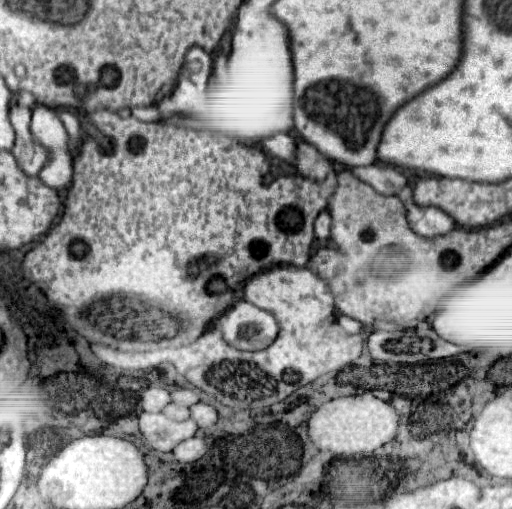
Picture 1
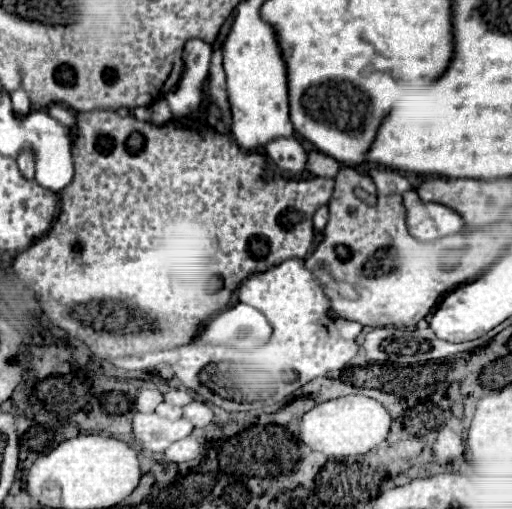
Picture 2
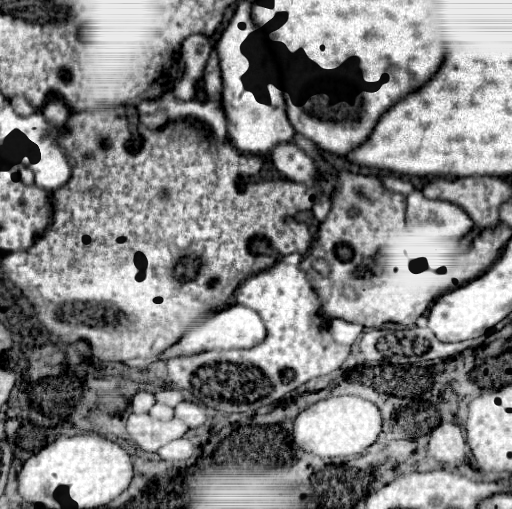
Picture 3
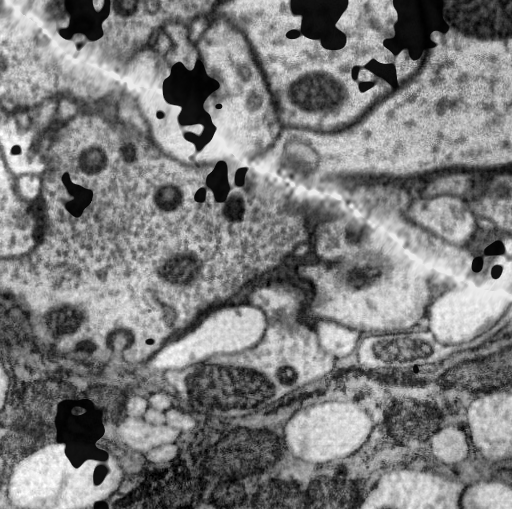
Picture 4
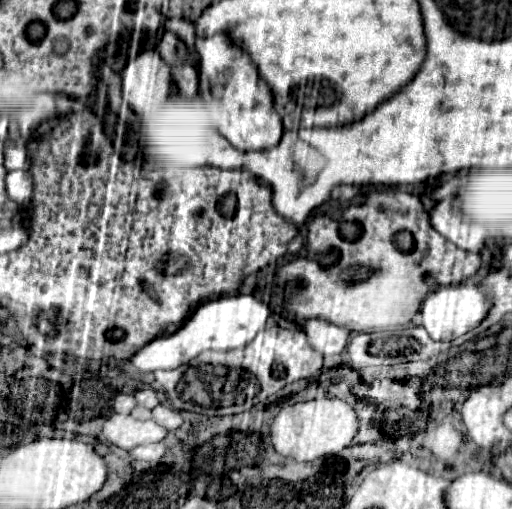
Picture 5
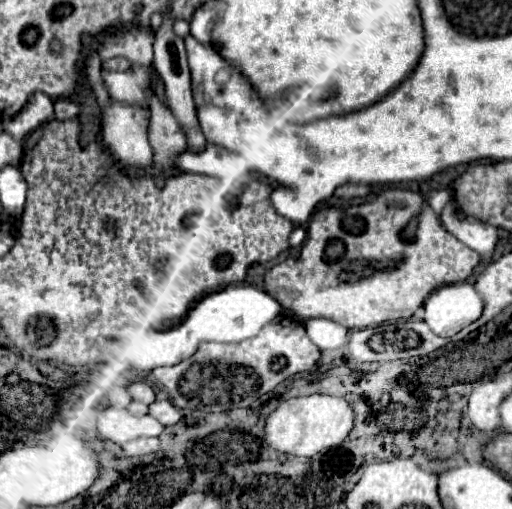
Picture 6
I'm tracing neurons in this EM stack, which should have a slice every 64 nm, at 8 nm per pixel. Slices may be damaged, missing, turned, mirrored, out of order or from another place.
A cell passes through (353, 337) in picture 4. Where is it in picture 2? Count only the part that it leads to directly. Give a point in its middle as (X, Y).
(350, 330)

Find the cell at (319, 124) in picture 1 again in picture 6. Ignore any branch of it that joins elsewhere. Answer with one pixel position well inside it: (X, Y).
(325, 42)

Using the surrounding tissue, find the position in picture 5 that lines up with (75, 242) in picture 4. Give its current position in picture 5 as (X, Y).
(70, 239)

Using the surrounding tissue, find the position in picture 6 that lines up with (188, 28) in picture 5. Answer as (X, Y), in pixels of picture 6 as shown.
(184, 33)

